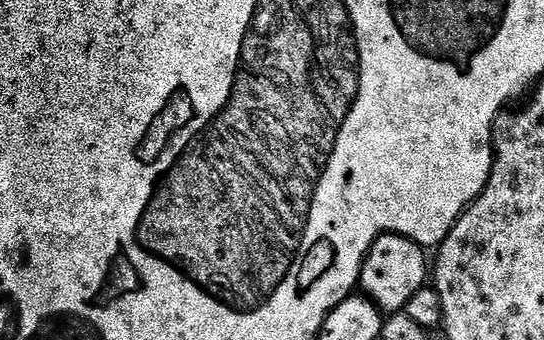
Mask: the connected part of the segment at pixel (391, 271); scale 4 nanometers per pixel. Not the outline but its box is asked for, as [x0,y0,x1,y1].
[359,233,430,315]

